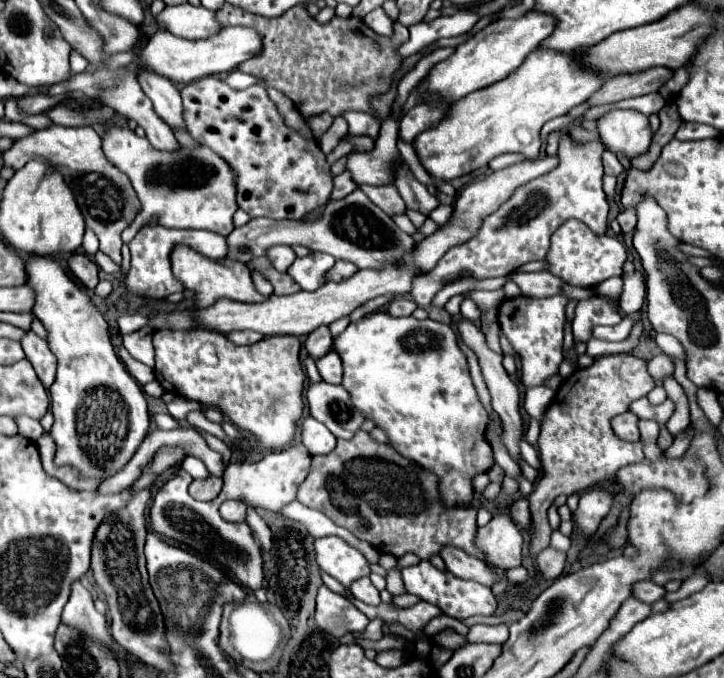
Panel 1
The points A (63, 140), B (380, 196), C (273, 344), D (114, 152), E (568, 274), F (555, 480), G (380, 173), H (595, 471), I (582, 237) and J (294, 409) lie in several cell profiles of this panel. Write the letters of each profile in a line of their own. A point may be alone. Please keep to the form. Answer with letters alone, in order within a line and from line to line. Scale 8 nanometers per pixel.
A
B
C J
D
E I
F H
G

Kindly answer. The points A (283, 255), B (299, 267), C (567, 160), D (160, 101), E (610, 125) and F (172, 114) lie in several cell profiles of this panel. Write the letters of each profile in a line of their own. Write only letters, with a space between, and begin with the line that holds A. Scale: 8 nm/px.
A
B
C
D F
E

